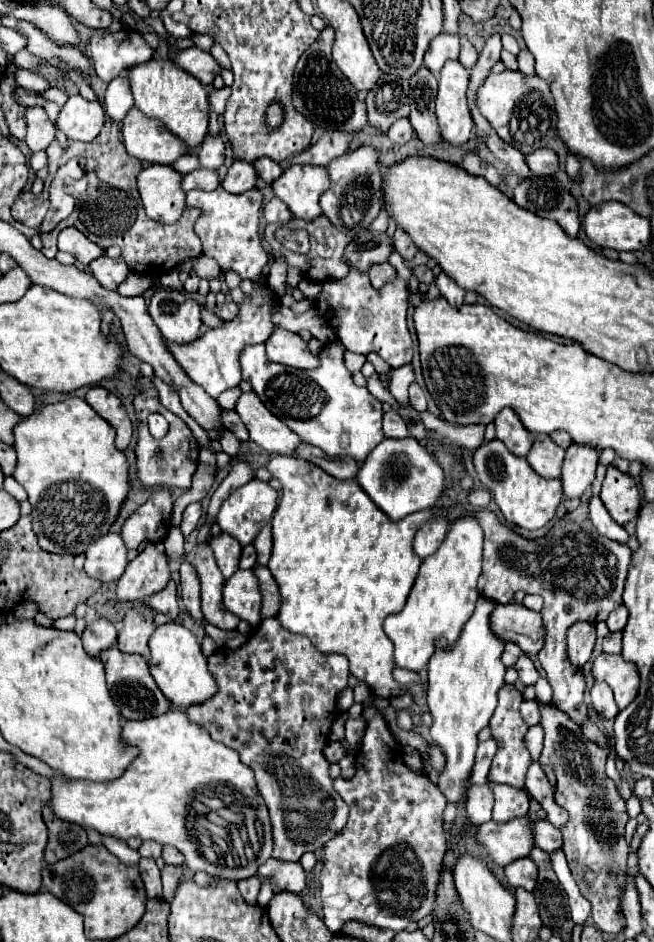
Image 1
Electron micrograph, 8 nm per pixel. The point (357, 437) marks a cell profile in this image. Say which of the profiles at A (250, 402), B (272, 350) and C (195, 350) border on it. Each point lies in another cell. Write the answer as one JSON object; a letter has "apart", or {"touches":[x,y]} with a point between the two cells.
{"A":{"touches":[277,416]},"B":{"touches":[286,364]},"C":{"touches":[241,353]}}

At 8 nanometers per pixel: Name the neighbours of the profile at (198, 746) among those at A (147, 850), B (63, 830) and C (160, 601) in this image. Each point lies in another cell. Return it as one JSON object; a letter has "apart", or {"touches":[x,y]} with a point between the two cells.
{"A":{"touches":[153,840]},"B":{"touches":[64,820]},"C":"apart"}

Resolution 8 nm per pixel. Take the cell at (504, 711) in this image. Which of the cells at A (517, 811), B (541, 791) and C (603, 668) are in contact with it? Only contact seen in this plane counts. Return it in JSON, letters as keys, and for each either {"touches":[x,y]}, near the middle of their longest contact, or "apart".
{"A":{"touches":[506,784]},"B":{"touches":[525,774]},"C":"apart"}

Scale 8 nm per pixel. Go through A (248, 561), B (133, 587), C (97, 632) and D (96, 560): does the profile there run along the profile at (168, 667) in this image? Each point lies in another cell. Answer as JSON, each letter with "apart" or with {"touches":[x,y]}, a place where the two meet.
{"A":"apart","B":"apart","C":"apart","D":"apart"}

